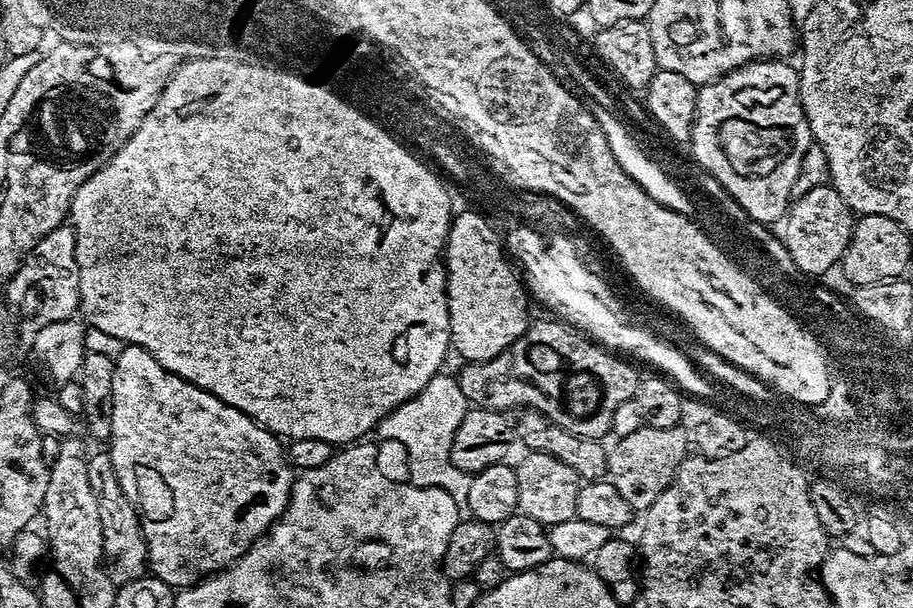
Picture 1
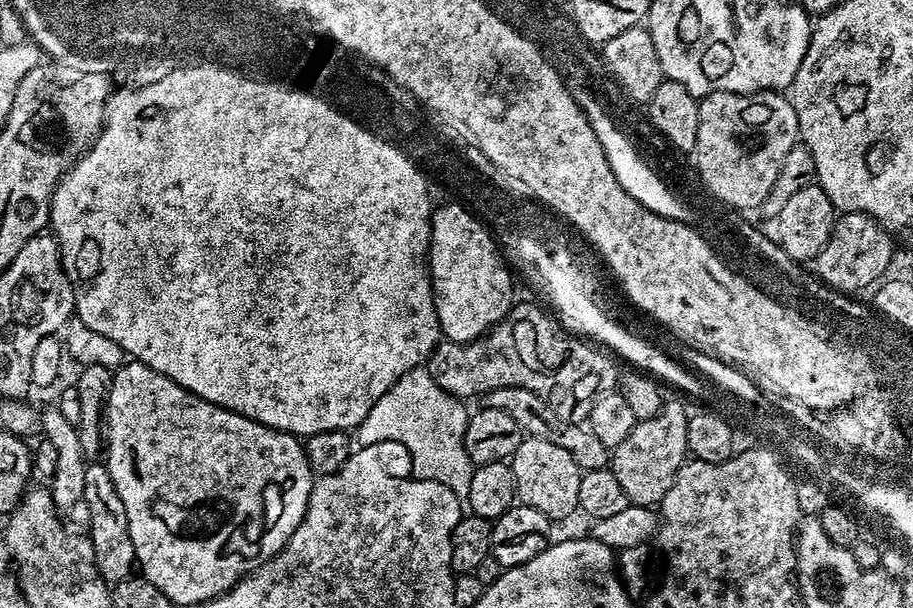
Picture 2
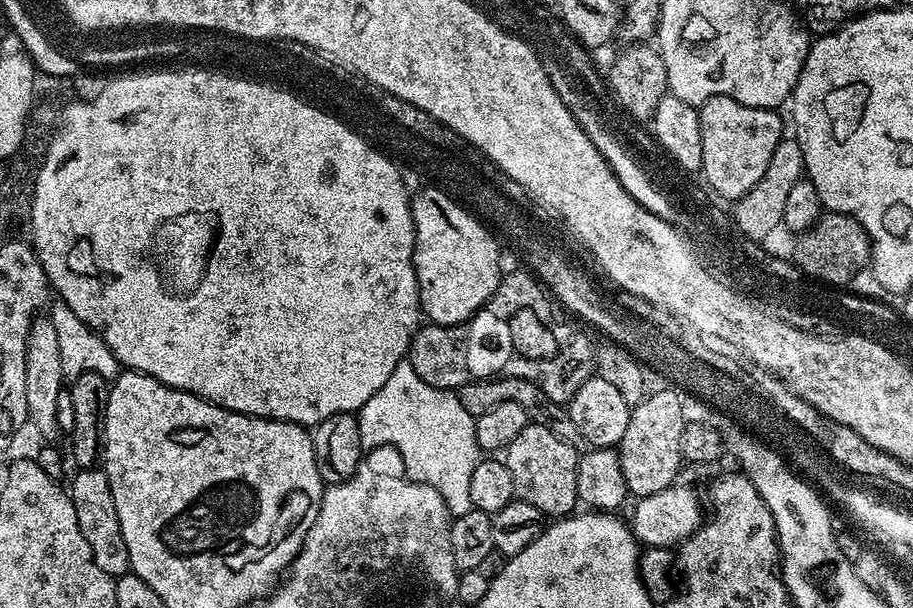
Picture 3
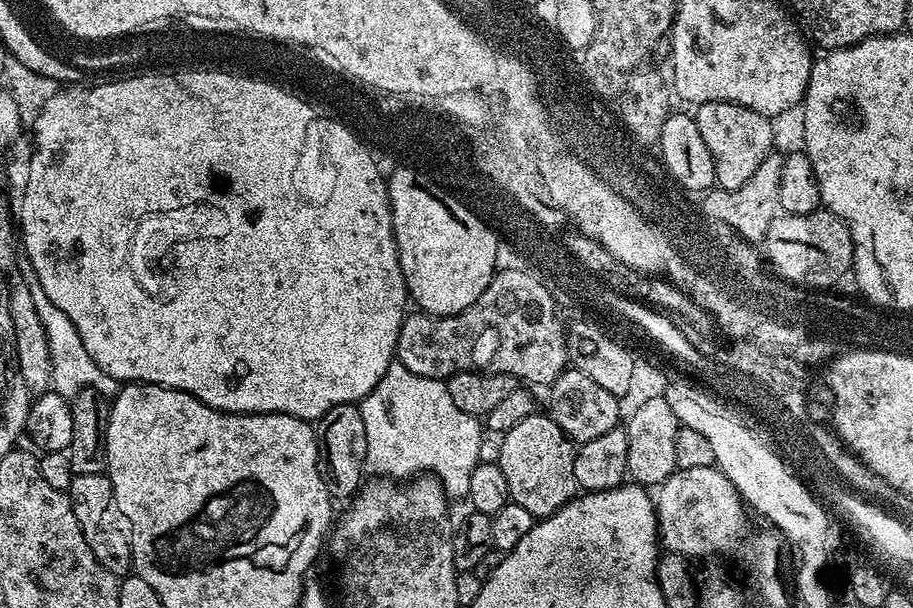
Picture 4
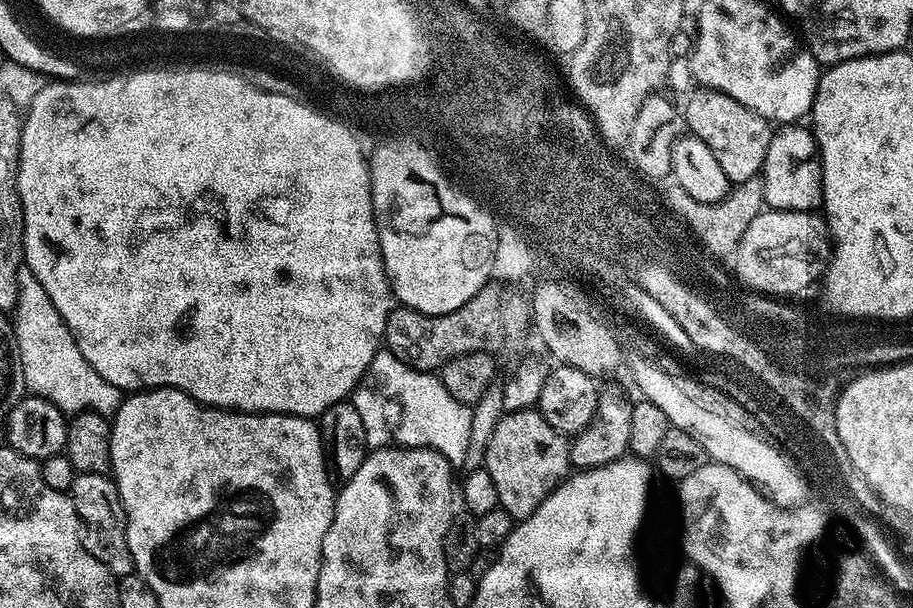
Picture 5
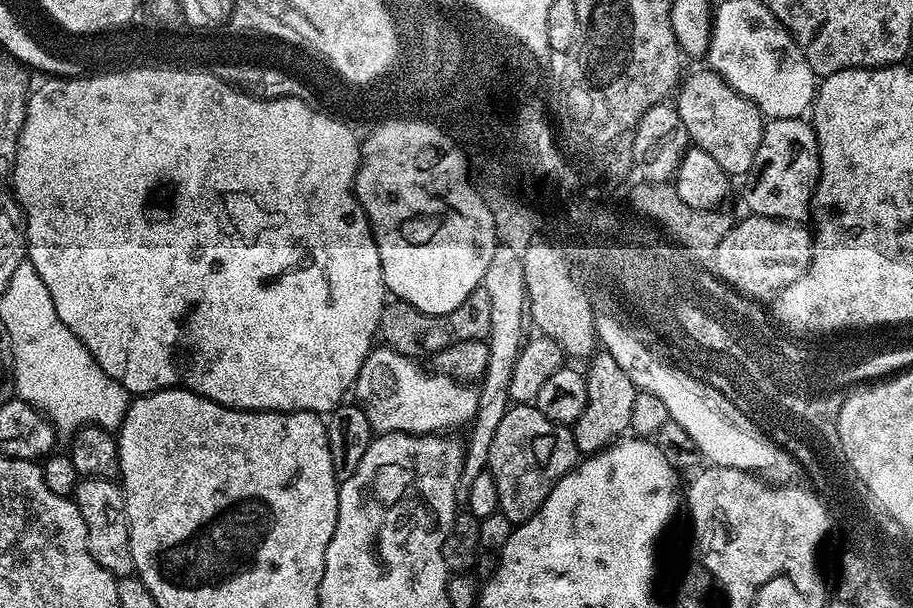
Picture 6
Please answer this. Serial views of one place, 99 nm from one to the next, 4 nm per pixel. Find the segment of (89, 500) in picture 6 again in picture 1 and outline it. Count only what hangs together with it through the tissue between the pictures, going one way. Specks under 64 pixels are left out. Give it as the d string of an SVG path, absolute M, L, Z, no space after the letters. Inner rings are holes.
M93 451L88 457L88 473L90 487L94 490L94 498L98 498L98 514L102 518L102 546L104 547L104 568L112 583L119 586L129 584L145 575L148 568L148 547L142 534L140 516L136 507L128 501L122 486L116 477L112 465L112 457L107 451Z

